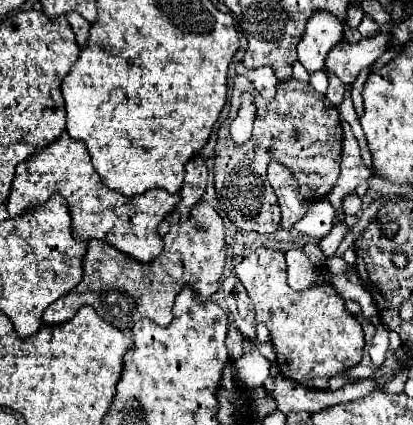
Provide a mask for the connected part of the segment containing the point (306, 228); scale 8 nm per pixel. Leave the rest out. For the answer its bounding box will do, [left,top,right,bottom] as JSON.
[295,199,335,239]

